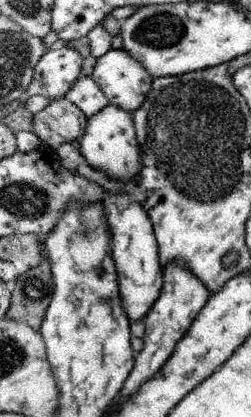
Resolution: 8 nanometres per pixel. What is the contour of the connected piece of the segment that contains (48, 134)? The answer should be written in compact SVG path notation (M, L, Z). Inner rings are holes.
M65 96L50 100L49 105L33 115L34 134L53 152L63 143L79 140L87 127L86 115Z

